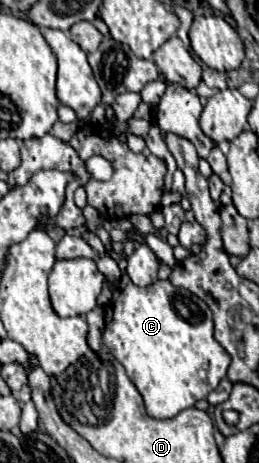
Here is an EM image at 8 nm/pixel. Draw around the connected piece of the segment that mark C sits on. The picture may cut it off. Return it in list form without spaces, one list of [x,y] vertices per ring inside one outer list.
[[[156,281],[148,287],[138,287],[134,283],[118,287],[110,303],[110,315],[106,317],[104,343],[108,351],[122,363],[126,375],[140,391],[146,413],[156,419],[176,417],[180,411],[194,407],[196,401],[204,399],[212,389],[218,387],[230,365],[228,353],[214,339],[210,307],[194,293],[174,287],[170,281]]]

